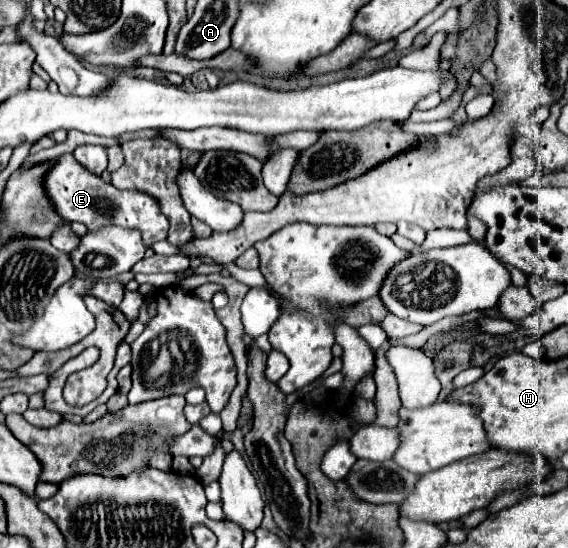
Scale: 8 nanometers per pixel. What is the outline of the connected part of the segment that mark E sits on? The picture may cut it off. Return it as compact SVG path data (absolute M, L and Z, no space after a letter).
M65 154L45 172L43 176L43 190L49 202L53 204L55 212L67 220L67 222L83 222L89 230L101 228L105 224L117 224L125 228L137 228L143 234L143 242L149 246L157 240L167 238L169 222L161 214L157 200L151 196L145 196L141 192L129 192L129 190L117 190L113 184L103 182L99 176L89 174L87 168L81 168L73 154Z

